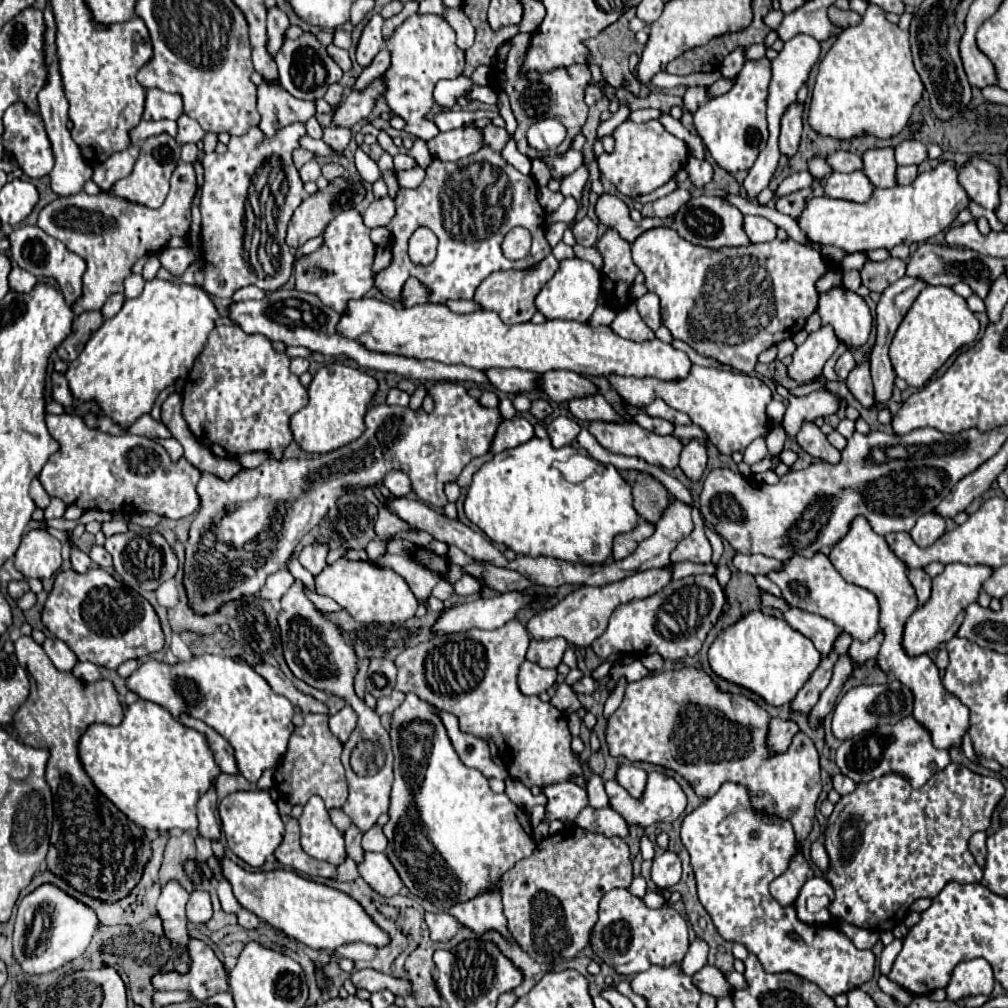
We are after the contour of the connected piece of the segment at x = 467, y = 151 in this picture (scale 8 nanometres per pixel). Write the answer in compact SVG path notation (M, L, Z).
M458 127L446 133L438 133L426 141L428 151L438 161L458 161L462 157L474 155L482 149L484 133L480 127Z

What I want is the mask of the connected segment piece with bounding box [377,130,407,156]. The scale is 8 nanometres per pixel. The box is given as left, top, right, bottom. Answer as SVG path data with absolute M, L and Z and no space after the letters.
M383 130L380 131L377 140L380 146L392 156L395 156L399 153L407 153L407 150L403 146L398 148L393 143L392 138Z

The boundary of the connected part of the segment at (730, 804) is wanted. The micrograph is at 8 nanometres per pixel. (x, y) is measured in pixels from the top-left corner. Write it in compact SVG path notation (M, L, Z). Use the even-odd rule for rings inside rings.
M724 783L716 795L706 799L698 809L684 817L680 837L692 859L692 869L698 885L698 899L712 917L716 931L730 943L742 943L752 955L758 957L766 973L794 973L810 983L816 983L828 997L836 997L870 981L876 961L870 949L856 949L854 943L836 927L802 923L796 915L794 903L782 907L770 895L768 885L772 883L772 879L780 877L788 869L794 855L798 855L802 849L796 843L792 823L776 815L758 813L750 805L750 793L744 785Z

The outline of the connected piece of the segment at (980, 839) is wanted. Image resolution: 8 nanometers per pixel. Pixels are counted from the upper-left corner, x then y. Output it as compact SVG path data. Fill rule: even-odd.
M974 833L972 837L970 837L970 853L974 855L974 859L976 859L976 863L980 865L980 867L984 867L984 863L986 863L986 833Z

